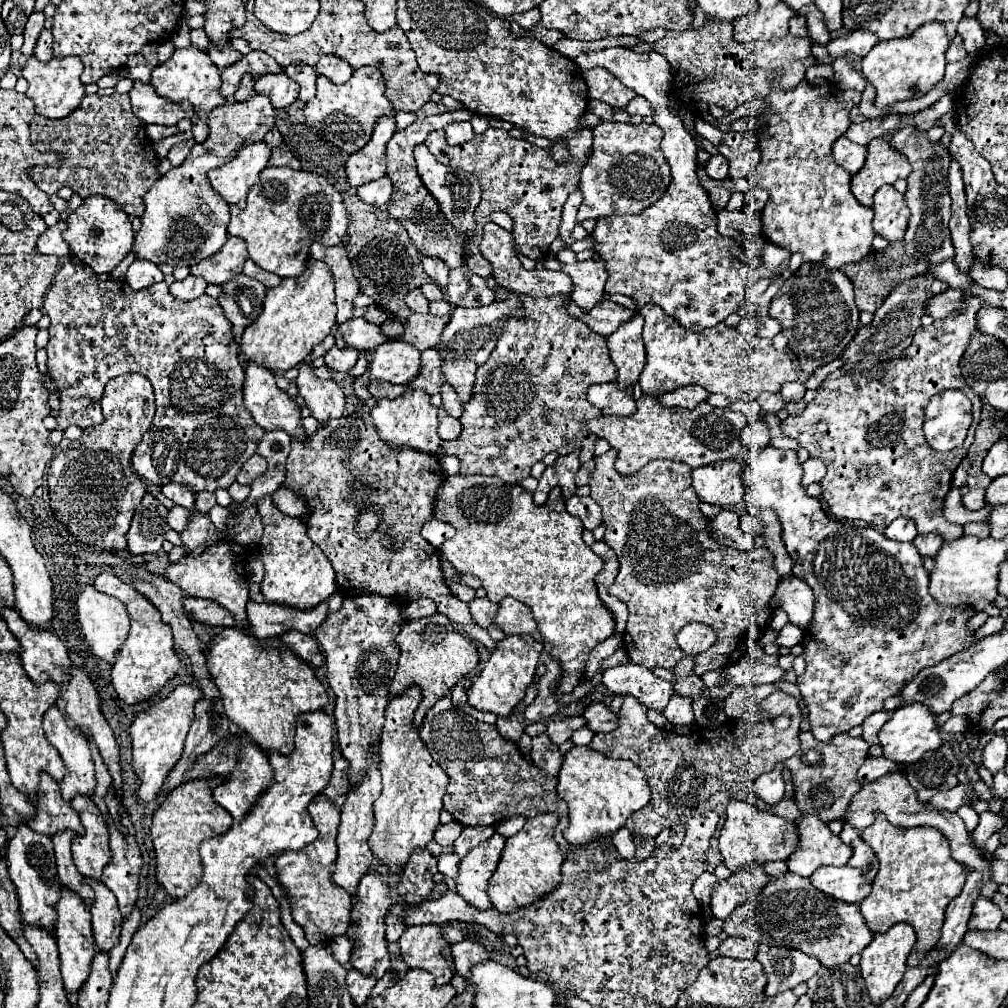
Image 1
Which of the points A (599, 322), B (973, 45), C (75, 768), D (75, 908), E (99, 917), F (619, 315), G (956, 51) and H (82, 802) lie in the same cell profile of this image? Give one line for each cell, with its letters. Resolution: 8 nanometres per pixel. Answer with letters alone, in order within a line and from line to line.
A F
B
C
D
E
G
H

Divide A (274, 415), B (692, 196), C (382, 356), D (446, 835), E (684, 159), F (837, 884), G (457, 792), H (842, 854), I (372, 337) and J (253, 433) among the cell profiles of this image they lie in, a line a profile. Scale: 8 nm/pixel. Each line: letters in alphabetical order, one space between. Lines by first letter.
A
B E
C
D
F
G
H
I
J

